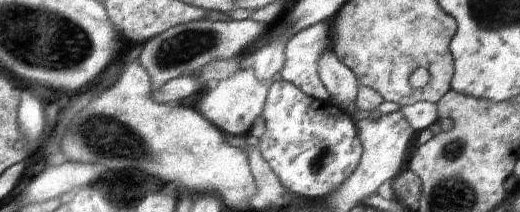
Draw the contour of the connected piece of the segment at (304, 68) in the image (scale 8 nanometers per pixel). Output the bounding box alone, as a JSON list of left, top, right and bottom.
[279,21,331,100]

